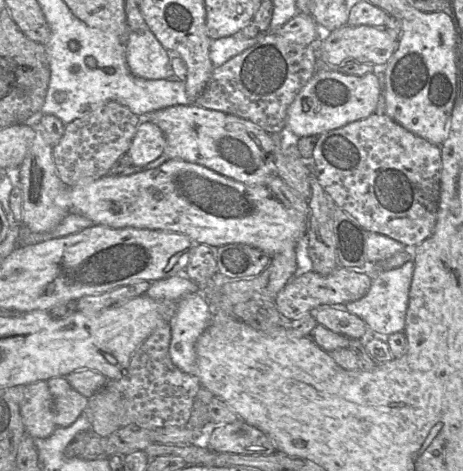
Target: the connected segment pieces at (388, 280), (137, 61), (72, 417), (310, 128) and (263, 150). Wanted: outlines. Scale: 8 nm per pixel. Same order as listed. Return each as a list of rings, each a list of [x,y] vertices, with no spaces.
[[[412,259],[407,261],[406,263],[404,263],[400,267],[389,269],[389,270],[379,271],[377,273],[377,275],[372,279],[371,286],[370,286],[369,290],[362,298],[360,298],[356,301],[345,303],[343,305],[330,305],[330,306],[343,306],[344,309],[346,309],[350,313],[358,316],[359,318],[361,318],[365,322],[365,324],[367,325],[368,330],[370,332],[369,334],[380,336],[380,337],[388,337],[389,335],[391,335],[393,333],[401,332],[404,330],[404,327],[405,327],[405,317],[406,317],[406,311],[407,311],[407,307],[408,307],[409,290],[410,290],[411,281],[412,281],[413,271],[414,271],[414,262]]]
[[[128,30],[125,55],[128,68],[135,76],[144,79],[176,79],[170,53],[150,30]]]
[[[65,377],[52,378],[47,384],[54,401],[56,426],[72,425],[84,412],[89,400],[77,392]]]
[[[319,68],[289,105],[284,128],[294,137],[320,135],[369,117],[375,113],[379,96],[380,84],[374,72],[348,75]]]
[[[196,103],[162,108],[145,118],[156,124],[165,136],[163,156],[150,165],[141,166],[146,170],[156,168],[169,159],[180,159],[248,185],[266,185],[267,178],[275,173],[271,135],[247,119],[206,109]]]

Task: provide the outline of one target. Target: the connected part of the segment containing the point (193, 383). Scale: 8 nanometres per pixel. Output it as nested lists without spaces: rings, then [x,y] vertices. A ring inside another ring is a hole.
[[[165,321],[136,349],[123,376],[116,380],[116,387],[126,399],[121,427],[159,429],[187,425],[201,385],[195,375],[184,373],[173,364],[169,355],[170,341],[171,327]]]

